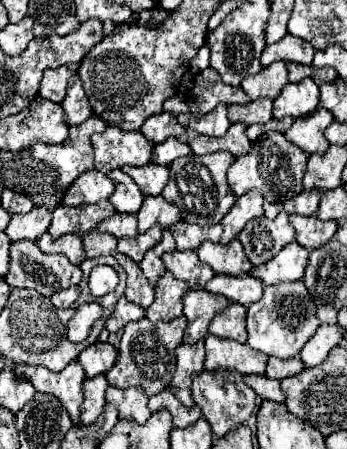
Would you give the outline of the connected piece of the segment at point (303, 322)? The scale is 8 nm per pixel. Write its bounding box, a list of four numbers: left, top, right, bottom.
[247,281,321,359]

